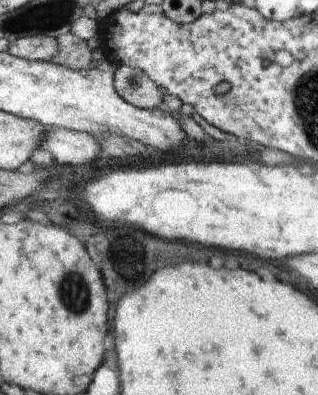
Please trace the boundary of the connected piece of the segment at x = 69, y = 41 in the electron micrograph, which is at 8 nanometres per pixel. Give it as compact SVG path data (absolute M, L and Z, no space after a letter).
M69 32L57 38L57 45L59 45L59 51L53 59L49 59L49 62L73 70L91 69L92 43L81 41Z

